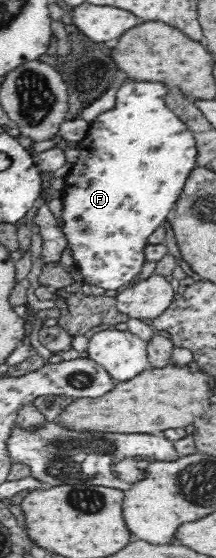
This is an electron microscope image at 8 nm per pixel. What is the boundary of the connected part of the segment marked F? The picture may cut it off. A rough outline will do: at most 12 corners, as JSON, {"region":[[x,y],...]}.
{"region":[[127,82],[64,177],[83,282],[118,292],[196,167],[164,98]]}

